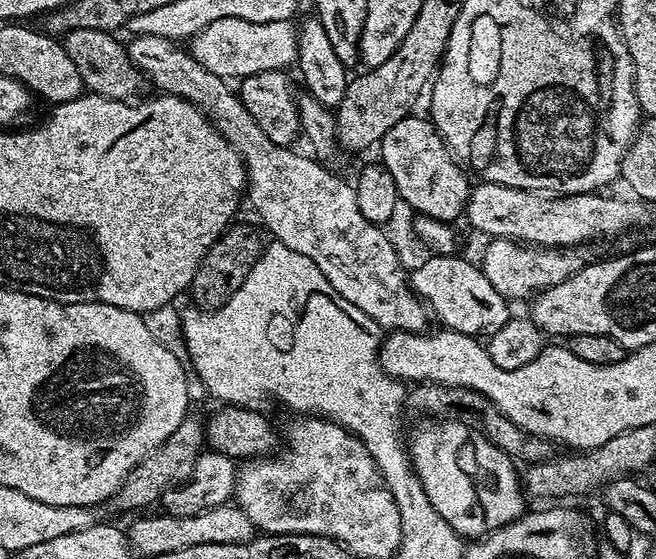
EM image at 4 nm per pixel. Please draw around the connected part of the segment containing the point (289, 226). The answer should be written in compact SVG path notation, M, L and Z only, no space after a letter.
M133 35L131 39L132 41L127 41L126 44L130 62L132 62L136 68L139 68L151 83L153 80L153 82L160 87L157 89L159 89L161 93L169 96L180 96L183 100L191 102L195 108L201 108L205 116L212 121L213 126L226 137L230 142L230 146L234 146L236 148L236 153L244 159L244 168L248 172L248 186L246 189L247 203L248 200L252 203L252 208L256 211L257 218L261 220L259 223L263 225L266 232L266 227L268 227L268 232L272 235L271 239L275 241L275 243L281 244L282 246L290 246L290 250L298 250L298 254L306 254L306 258L310 258L310 262L314 262L314 266L318 266L318 270L322 270L322 274L326 275L327 281L334 287L334 290L342 295L342 298L346 301L357 306L364 314L369 314L370 318L372 318L382 330L388 332L421 332L427 327L426 322L430 320L427 305L424 304L423 300L412 290L409 273L406 268L404 270L403 266L400 265L400 260L396 257L396 248L388 241L388 236L384 233L385 229L381 227L381 225L367 220L366 217L362 215L362 210L358 210L356 189L349 181L347 184L346 181L339 180L339 178L332 173L335 171L333 171L331 167L321 164L319 160L313 158L311 155L305 154L305 156L303 156L300 152L292 152L296 150L293 150L291 147L270 142L270 138L266 138L266 130L262 130L262 126L258 126L258 122L254 122L254 118L250 118L250 110L246 110L246 106L242 106L242 102L240 101L239 95L234 91L233 85L231 88L231 86L228 85L231 83L229 83L225 77L214 74L210 70L206 70L206 66L202 66L202 62L198 62L193 58L191 51L184 49L183 52L183 50L180 49L183 47L177 46L173 41L162 38L161 36Z

